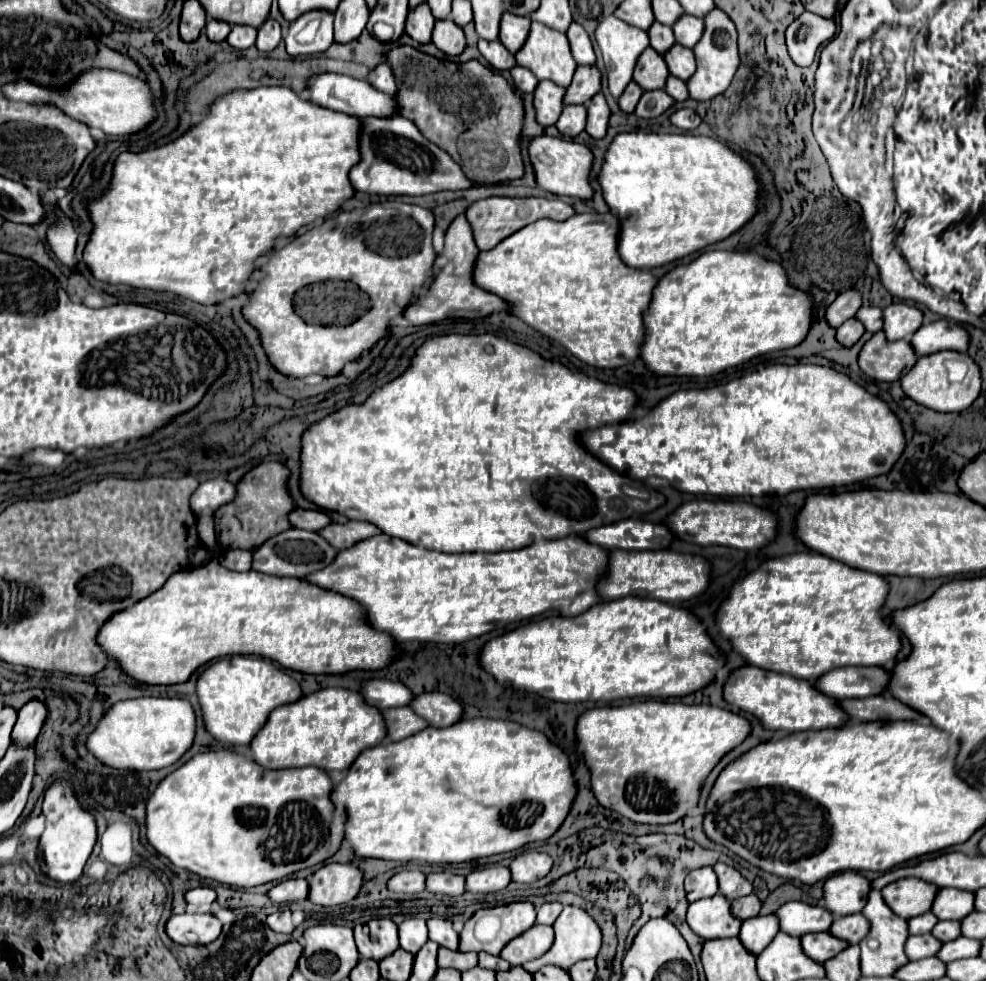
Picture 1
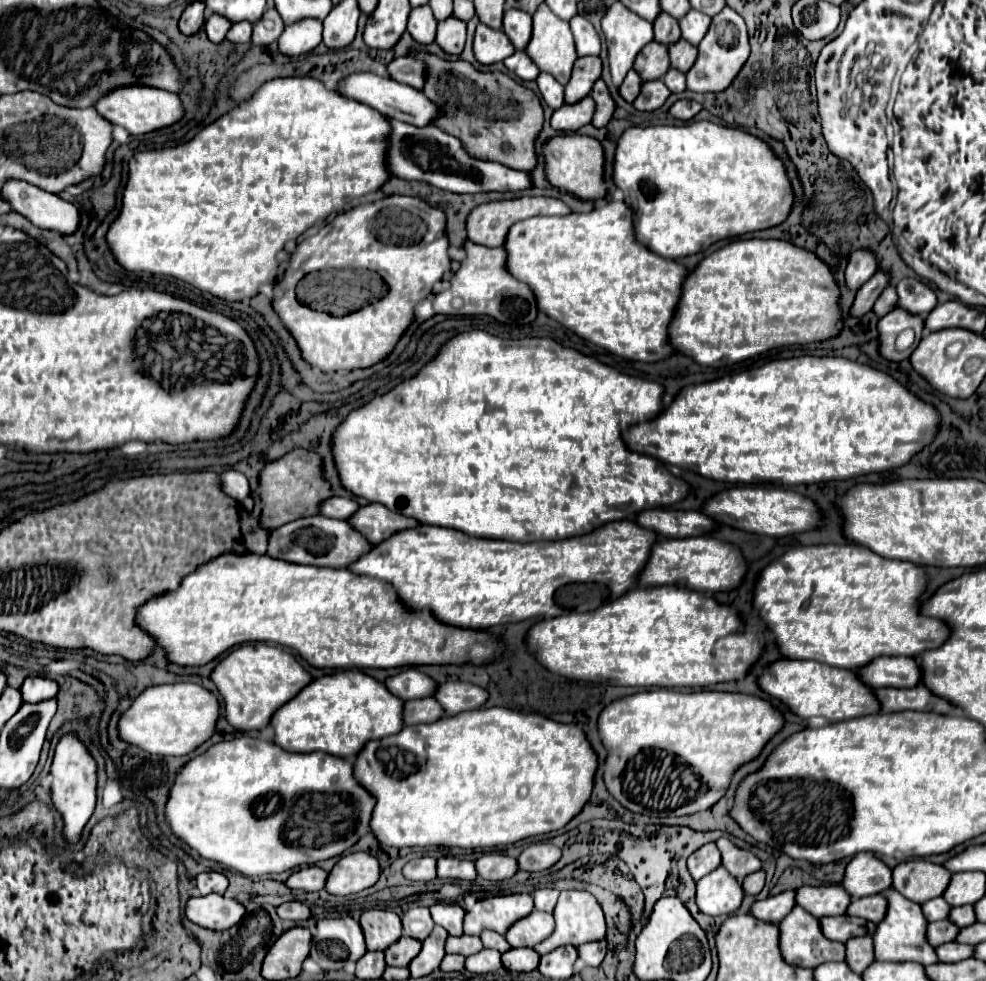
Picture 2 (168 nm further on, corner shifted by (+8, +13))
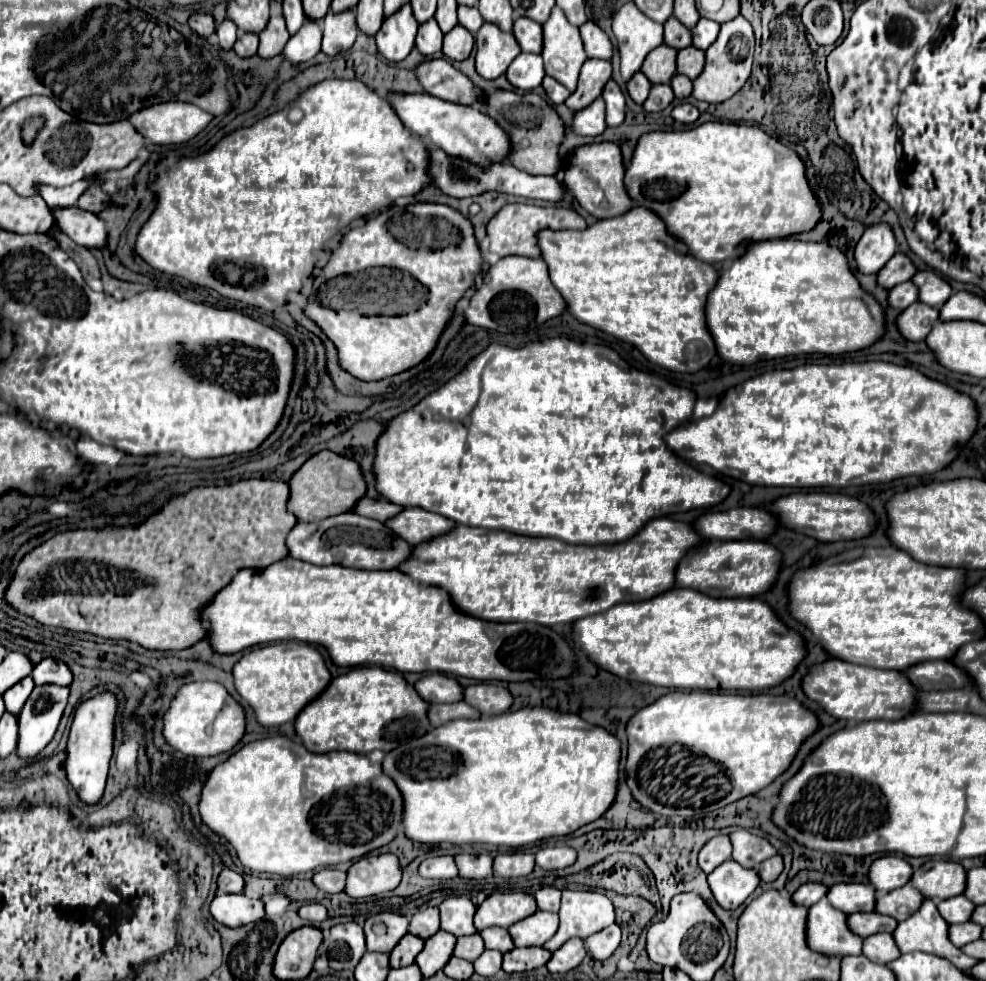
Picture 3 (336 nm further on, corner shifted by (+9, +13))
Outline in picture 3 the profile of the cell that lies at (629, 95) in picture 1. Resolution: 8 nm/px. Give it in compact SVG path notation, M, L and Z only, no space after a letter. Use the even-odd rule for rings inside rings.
M636 72L636 74L628 80L628 84L626 84L628 94L630 94L630 98L632 98L636 104L642 104L642 102L648 98L650 86L652 86L650 80L648 80L642 72Z

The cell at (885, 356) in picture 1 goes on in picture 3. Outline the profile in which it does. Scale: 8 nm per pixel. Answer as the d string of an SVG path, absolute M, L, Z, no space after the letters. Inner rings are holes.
M914 302L896 318L896 328L902 338L910 342L922 342L938 320L938 310L920 302Z

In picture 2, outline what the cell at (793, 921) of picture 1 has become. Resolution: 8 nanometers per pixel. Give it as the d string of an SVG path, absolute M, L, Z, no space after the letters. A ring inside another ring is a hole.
M803 886L797 890L797 904L815 916L839 916L847 912L851 896L841 886Z

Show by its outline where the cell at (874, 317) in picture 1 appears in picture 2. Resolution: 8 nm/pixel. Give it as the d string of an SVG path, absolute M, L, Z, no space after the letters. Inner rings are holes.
M889 286L889 288L883 290L883 294L879 296L879 300L875 302L873 310L875 310L875 314L879 314L879 318L881 318L881 316L889 314L895 306L897 306L897 290L895 290L895 286Z

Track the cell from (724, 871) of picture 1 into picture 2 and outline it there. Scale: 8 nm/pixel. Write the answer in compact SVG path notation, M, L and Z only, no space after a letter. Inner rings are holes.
M719 838L717 846L719 846L721 856L723 856L723 866L737 880L743 880L747 874L751 874L751 872L755 872L755 870L761 868L761 860L753 852L735 846L729 838Z

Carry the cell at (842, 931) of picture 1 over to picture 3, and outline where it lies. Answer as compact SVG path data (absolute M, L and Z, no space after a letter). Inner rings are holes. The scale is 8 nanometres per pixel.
M902 886L902 888L896 888L888 894L880 894L876 896L876 906L874 906L874 912L878 914L886 914L898 922L906 920L920 904L922 904L924 896L918 894L914 890L914 886Z

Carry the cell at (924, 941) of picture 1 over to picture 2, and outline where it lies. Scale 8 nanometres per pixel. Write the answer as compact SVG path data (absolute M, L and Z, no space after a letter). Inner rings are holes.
M943 920L943 922L931 922L929 930L927 930L927 938L931 942L931 946L941 946L947 942L955 940L955 934L959 934L959 926L955 926L955 922Z

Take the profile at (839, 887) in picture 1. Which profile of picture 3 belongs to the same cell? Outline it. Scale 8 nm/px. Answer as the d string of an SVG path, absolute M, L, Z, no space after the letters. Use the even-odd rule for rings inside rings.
M886 854L882 858L876 858L868 868L868 884L878 894L888 894L890 890L896 890L904 886L910 880L912 868L904 862L898 854Z

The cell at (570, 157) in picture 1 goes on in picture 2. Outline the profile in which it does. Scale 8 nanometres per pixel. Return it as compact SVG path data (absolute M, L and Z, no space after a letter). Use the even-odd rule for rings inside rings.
M563 134L555 136L545 144L545 160L547 160L547 180L581 200L603 200L609 192L609 186L603 178L605 154L599 140L581 134Z

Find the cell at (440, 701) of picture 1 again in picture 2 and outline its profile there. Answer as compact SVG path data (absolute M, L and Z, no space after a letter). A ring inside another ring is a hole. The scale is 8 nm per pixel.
M445 682L439 686L435 700L445 708L445 714L457 714L481 708L489 700L489 692L471 682Z

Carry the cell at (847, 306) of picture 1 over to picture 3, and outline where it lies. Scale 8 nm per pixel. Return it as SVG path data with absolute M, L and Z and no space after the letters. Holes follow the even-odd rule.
M870 226L854 248L856 268L862 274L876 274L896 254L896 240L890 226Z

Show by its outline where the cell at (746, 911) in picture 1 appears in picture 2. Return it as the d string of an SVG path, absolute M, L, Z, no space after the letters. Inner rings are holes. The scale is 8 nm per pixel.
M757 870L755 874L749 874L749 876L743 880L743 891L745 896L760 893L764 886L765 872L763 872L763 870Z

